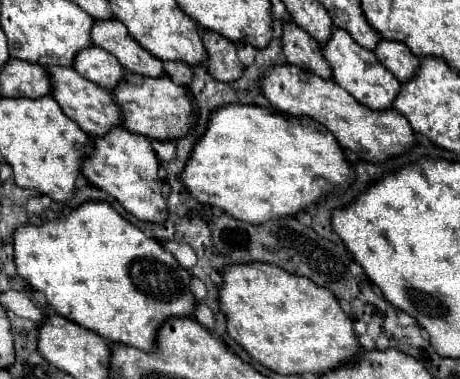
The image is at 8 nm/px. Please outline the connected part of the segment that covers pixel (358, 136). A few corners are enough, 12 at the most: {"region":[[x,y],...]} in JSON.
{"region":[[292,64],[258,86],[274,110],[310,116],[366,162],[414,144],[394,108],[370,110]]}

